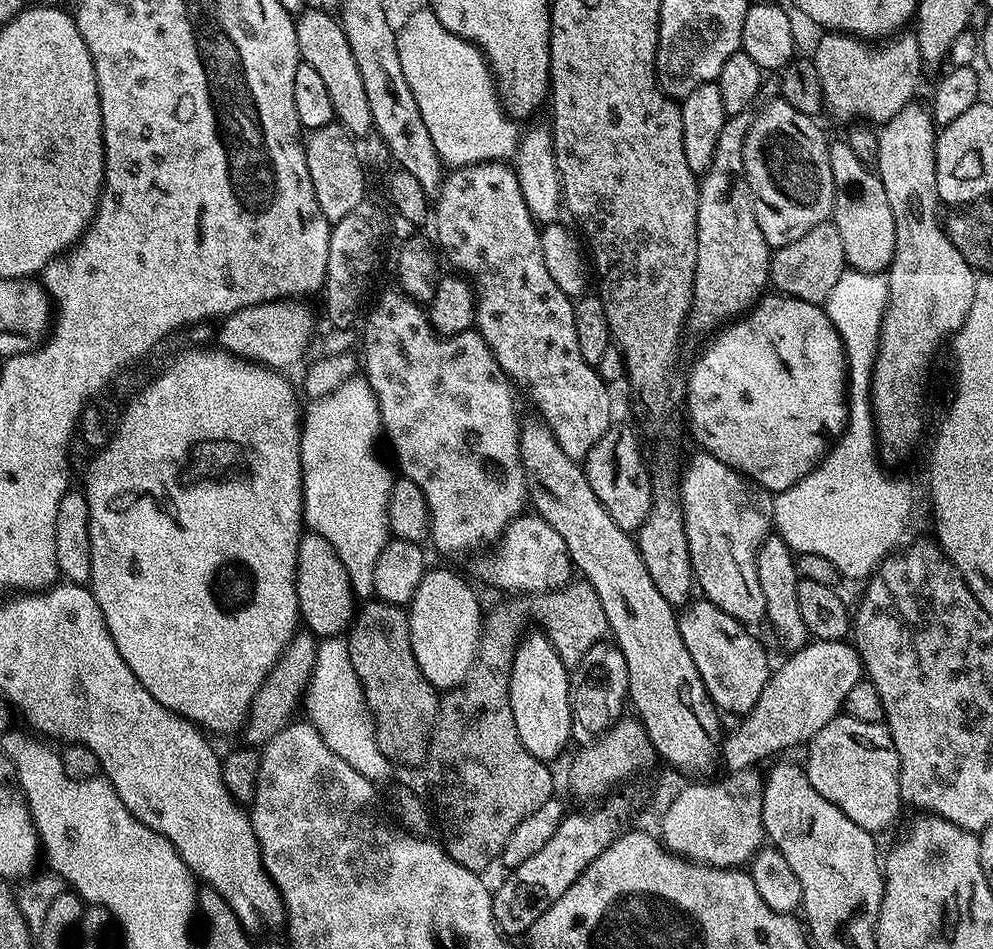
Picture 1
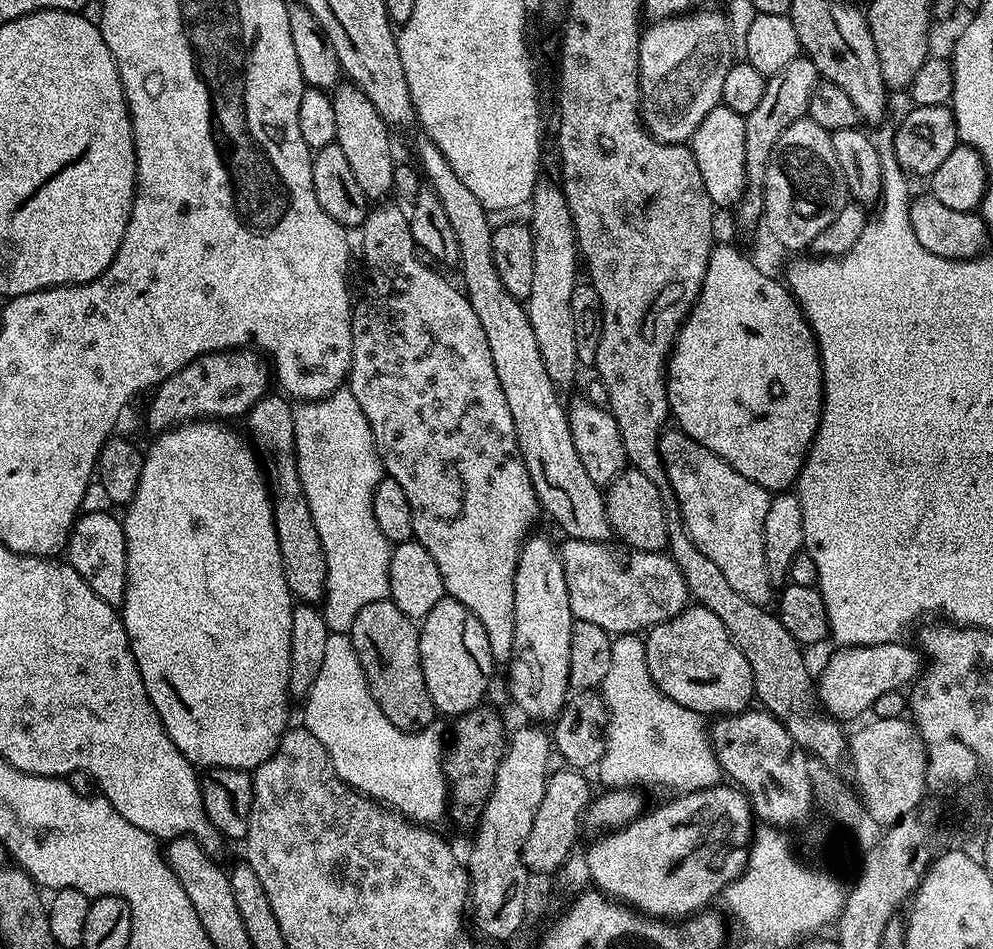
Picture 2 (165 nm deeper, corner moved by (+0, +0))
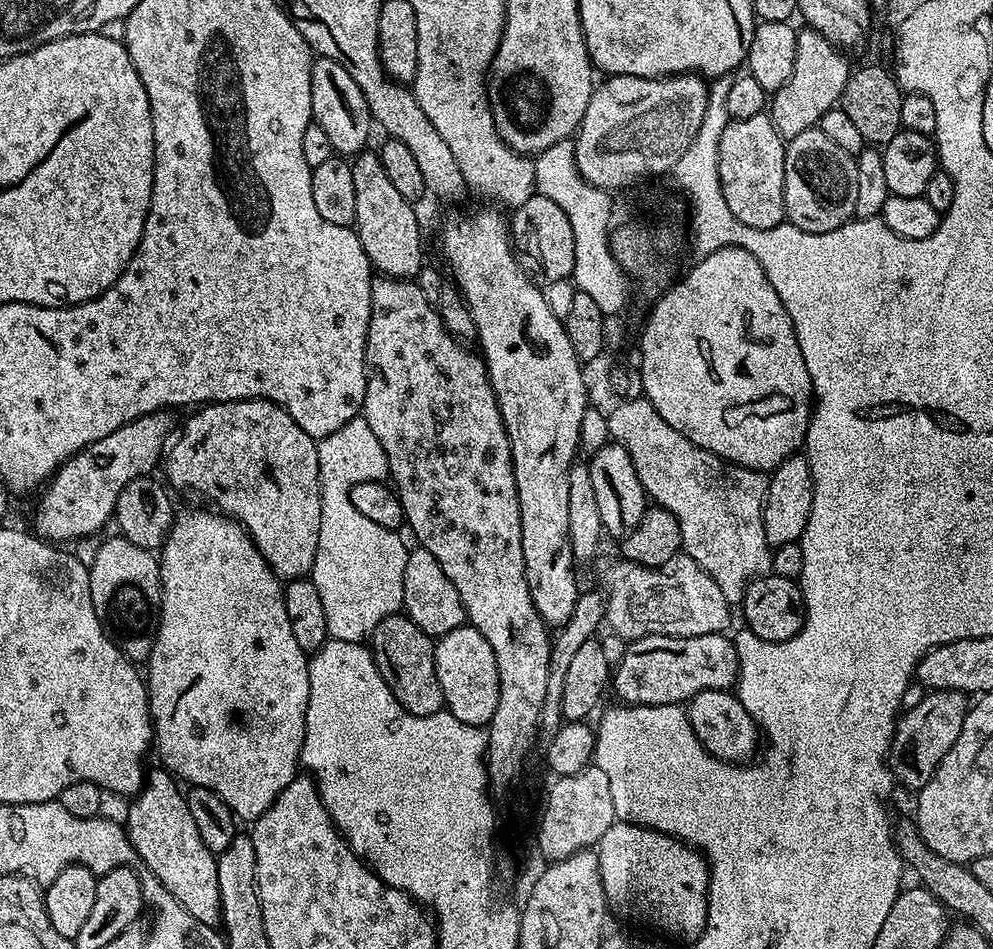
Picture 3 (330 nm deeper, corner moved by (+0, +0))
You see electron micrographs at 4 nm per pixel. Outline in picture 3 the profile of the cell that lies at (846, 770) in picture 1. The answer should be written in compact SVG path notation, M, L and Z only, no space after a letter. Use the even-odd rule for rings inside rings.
M932 690L922 698L922 702L918 702L918 706L914 706L914 710L904 712L897 719L896 732L892 736L890 767L893 777L913 790L924 788L934 770L938 770L942 758L950 754L950 746L958 742L969 707L970 700L965 693Z

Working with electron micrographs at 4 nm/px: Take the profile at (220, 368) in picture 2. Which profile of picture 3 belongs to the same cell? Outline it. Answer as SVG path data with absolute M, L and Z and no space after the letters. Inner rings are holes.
M168 410L151 412L126 422L126 426L114 430L114 434L106 434L106 438L73 454L39 493L35 535L49 542L64 542L60 540L92 536L107 520L109 523L116 511L120 491L134 478L149 475L153 471L151 468L161 463L173 435L172 416Z

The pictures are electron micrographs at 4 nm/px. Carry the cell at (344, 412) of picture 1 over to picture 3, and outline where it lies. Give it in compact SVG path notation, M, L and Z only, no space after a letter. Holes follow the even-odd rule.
M363 415L355 416L350 422L346 422L346 426L342 426L342 430L334 430L334 434L330 434L326 439L319 441L318 474L320 475L320 493L322 494L322 518L318 526L318 554L314 558L310 578L314 582L314 586L318 586L318 595L322 597L322 606L326 610L326 626L328 627L329 637L342 642L359 644L371 637L372 631L378 626L378 622L382 622L388 616L397 615L403 609L404 591L402 590L402 582L406 578L406 558L410 551L409 545L404 545L404 540L400 537L401 533L399 531L386 526L378 526L378 522L370 522L370 518L365 518L354 506L354 502L350 502L350 490L354 490L354 486L358 486L358 482L374 482L375 480L384 482L390 476L388 463L386 462L386 450L382 450L382 442L378 442L374 430L370 430L370 422L366 422Z

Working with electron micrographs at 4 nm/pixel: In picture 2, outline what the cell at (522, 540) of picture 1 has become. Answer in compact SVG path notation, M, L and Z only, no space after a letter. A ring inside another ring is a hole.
M565 539L558 551L562 570L566 574L566 590L570 590L570 610L576 620L594 622L594 626L602 626L610 634L626 632L643 633L656 624L664 624L684 611L690 604L690 593L679 569L672 557L664 552L629 551L623 560L607 543L598 540Z

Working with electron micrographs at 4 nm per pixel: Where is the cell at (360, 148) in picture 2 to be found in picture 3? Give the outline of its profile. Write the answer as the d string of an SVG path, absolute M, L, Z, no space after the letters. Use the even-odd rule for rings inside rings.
M365 150L351 161L354 174L356 223L354 230L366 250L366 258L381 277L408 280L419 274L420 220L416 217L413 201L402 198L390 182L385 167L375 151Z

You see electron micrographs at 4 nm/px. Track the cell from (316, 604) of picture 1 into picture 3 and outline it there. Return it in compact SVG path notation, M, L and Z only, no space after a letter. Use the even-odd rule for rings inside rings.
M231 400L221 404L211 403L197 407L193 412L196 413L185 422L180 437L178 437L178 432L163 457L162 469L164 468L165 474L168 475L169 481L167 480L167 483L173 489L175 489L174 487L193 488L198 495L205 496L212 504L217 504L217 506L212 506L219 509L221 513L227 514L231 519L239 520L241 526L252 537L257 550L262 554L262 558L266 558L266 562L272 567L272 573L279 576L281 581L287 582L307 577L311 573L314 558L318 554L318 526L322 518L322 494L320 493L320 475L318 474L318 441L310 434L306 434L306 430L302 430L302 426L298 426L298 422L294 422L294 418L290 418L290 414L286 410L282 410L282 406L278 406L269 400Z

